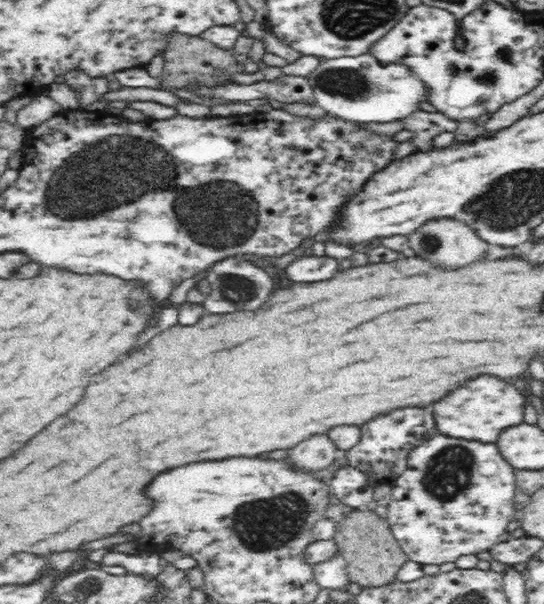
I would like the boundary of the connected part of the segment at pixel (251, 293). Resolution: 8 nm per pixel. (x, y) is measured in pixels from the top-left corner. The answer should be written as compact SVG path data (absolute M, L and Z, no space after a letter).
M240 256L218 261L210 268L206 280L211 284L211 291L205 294L206 301L202 306L206 313L218 316L244 311L250 303L254 303L256 305L254 309L258 309L262 303L266 303L272 297L272 291L276 289L276 281L264 269Z

